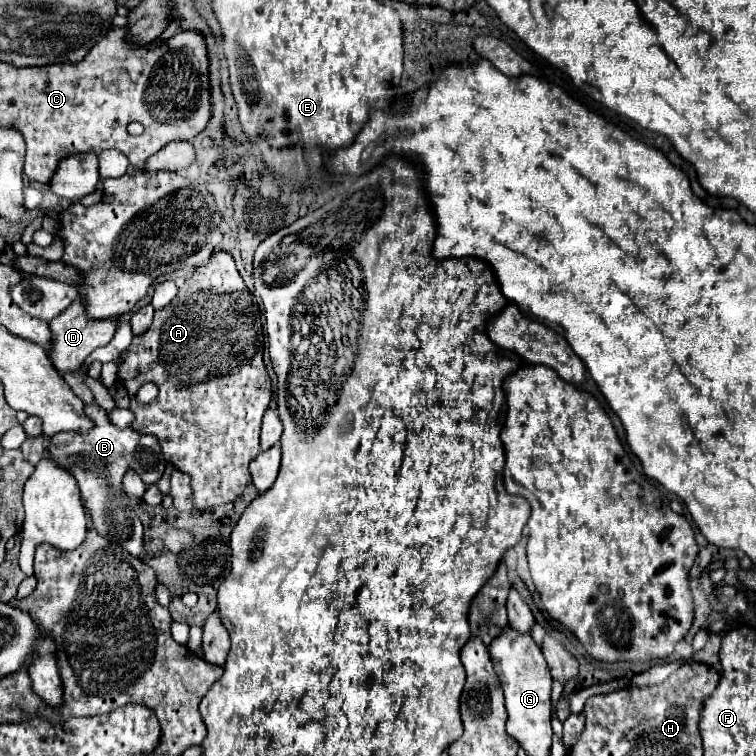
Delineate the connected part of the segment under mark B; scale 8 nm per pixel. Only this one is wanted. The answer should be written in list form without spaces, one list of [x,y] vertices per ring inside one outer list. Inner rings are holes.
[[[94,403],[86,405],[84,413],[86,417],[90,417],[94,427],[84,433],[78,431],[56,433],[54,437],[50,437],[50,445],[46,447],[48,457],[78,481],[82,505],[90,515],[94,531],[122,545],[132,555],[142,557],[144,555],[142,523],[134,513],[130,513],[130,505],[134,505],[134,501],[124,493],[122,477],[126,475],[128,469],[136,471],[146,485],[152,485],[162,477],[166,469],[166,461],[158,449],[158,439],[152,435],[134,433],[134,429],[130,427],[126,429],[112,427],[106,419],[106,411]]]

